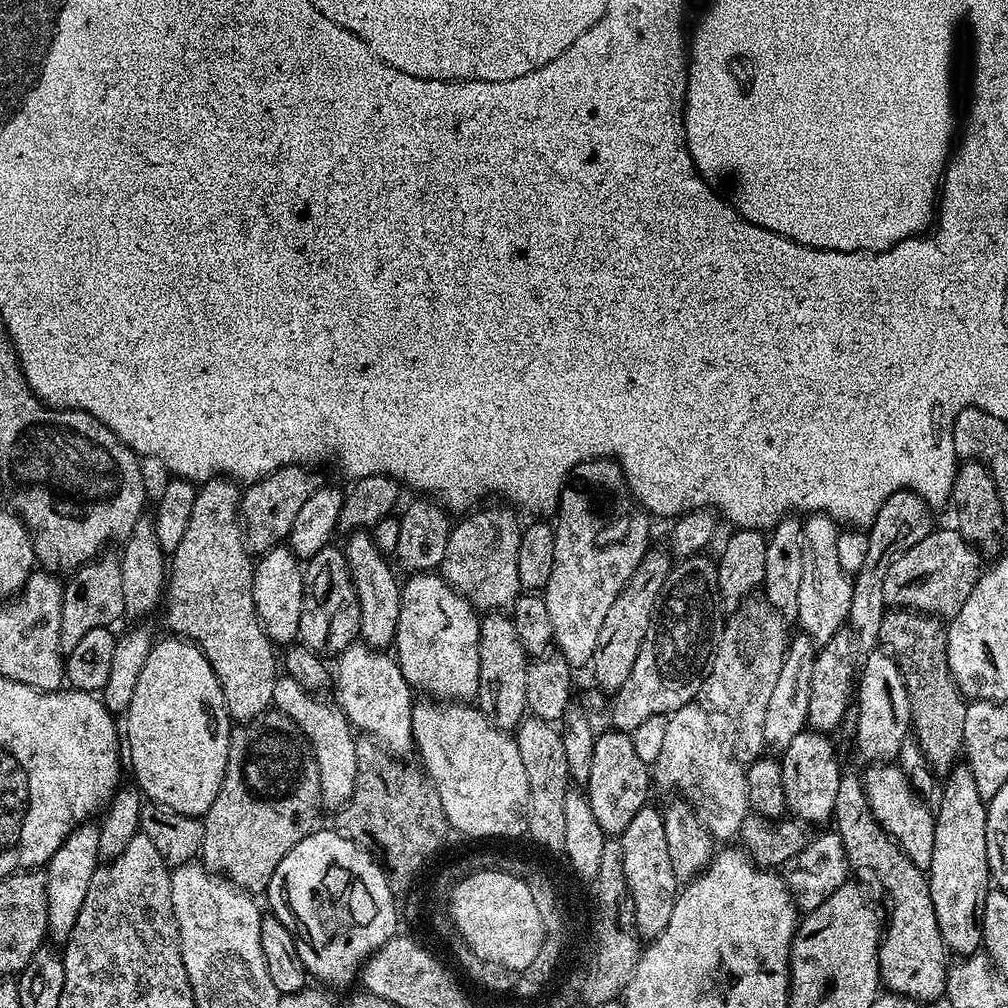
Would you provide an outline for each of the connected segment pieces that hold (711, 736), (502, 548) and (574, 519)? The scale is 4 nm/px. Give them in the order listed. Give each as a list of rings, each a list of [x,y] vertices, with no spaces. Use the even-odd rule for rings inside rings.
[[[696,707],[679,708],[668,716],[662,754],[658,754],[654,765],[654,780],[664,788],[677,788],[680,791],[677,793],[692,805],[713,841],[728,842],[738,836],[742,820],[750,813],[746,768],[739,759],[731,760],[724,753],[712,729],[713,717],[703,707]]]
[[[492,503],[496,504],[489,508],[477,507],[453,523],[450,542],[446,542],[446,554],[438,572],[459,596],[465,596],[472,603],[473,608],[508,610],[522,594],[518,582],[518,546],[522,524],[516,521],[512,513],[515,511],[507,503]]]
[[[607,458],[602,460],[587,460],[578,465],[576,469],[564,482],[564,489],[560,491],[560,503],[558,511],[554,516],[554,527],[556,529],[556,537],[554,538],[554,570],[550,570],[550,582],[542,589],[542,595],[546,602],[546,610],[550,613],[550,626],[552,627],[552,639],[554,648],[559,655],[566,658],[566,662],[573,670],[580,670],[580,667],[591,665],[592,655],[598,646],[598,633],[602,631],[602,622],[606,619],[606,613],[610,610],[610,605],[614,603],[614,598],[618,598],[618,594],[626,586],[626,582],[634,574],[634,570],[642,562],[642,558],[648,553],[650,541],[648,541],[648,520],[649,513],[640,507],[632,491],[628,488],[628,483],[624,477],[624,471],[620,469],[619,464],[615,460]]]

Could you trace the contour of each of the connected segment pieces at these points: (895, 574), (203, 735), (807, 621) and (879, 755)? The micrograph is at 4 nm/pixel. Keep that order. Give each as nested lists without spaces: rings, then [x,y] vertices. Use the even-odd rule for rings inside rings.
[[[937,527],[918,546],[910,546],[886,570],[886,598],[889,605],[937,618],[951,618],[962,610],[970,590],[978,582],[982,571],[981,553],[955,527]]]
[[[157,639],[153,643],[146,666],[142,666],[142,674],[138,674],[134,698],[130,698],[130,706],[122,720],[122,736],[126,741],[126,760],[132,763],[132,772],[136,775],[134,783],[141,793],[151,803],[200,818],[214,806],[214,798],[218,798],[226,774],[234,724],[210,662],[191,640],[171,639]]]
[[[808,514],[803,517],[802,530],[802,582],[798,589],[799,631],[817,645],[830,642],[848,623],[852,580],[838,563],[838,525],[831,516]]]
[[[873,650],[863,657],[862,667],[858,672],[858,687],[854,692],[854,711],[856,713],[856,731],[854,739],[860,747],[862,755],[868,762],[892,762],[899,757],[900,747],[904,740],[909,739],[912,727],[912,715],[910,714],[910,698],[906,694],[906,682],[900,673],[896,659],[887,651]]]

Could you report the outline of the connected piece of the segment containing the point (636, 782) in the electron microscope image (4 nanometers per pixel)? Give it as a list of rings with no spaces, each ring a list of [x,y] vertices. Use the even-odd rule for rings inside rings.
[[[607,730],[600,732],[594,742],[594,762],[590,766],[590,778],[586,785],[586,795],[590,802],[590,810],[594,810],[594,819],[598,826],[602,826],[605,837],[618,838],[630,826],[630,821],[638,810],[642,810],[648,803],[648,780],[650,784],[650,768],[638,758],[638,753],[634,750],[634,742],[631,735],[626,732]]]

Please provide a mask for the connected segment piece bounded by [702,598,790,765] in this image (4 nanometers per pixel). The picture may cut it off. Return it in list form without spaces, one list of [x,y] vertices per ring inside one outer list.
[[[745,598],[731,611],[718,632],[716,653],[704,677],[702,700],[713,713],[721,712],[736,723],[736,744],[741,748],[738,756],[745,765],[750,765],[760,759],[766,748],[762,734],[766,706],[782,671],[790,636],[786,634],[784,617],[763,598]]]

